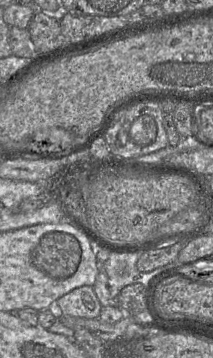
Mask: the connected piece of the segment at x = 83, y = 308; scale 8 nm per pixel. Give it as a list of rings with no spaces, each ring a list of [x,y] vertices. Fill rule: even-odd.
[[[81,286],[57,299],[63,315],[87,319],[99,317],[102,308],[92,286]]]

